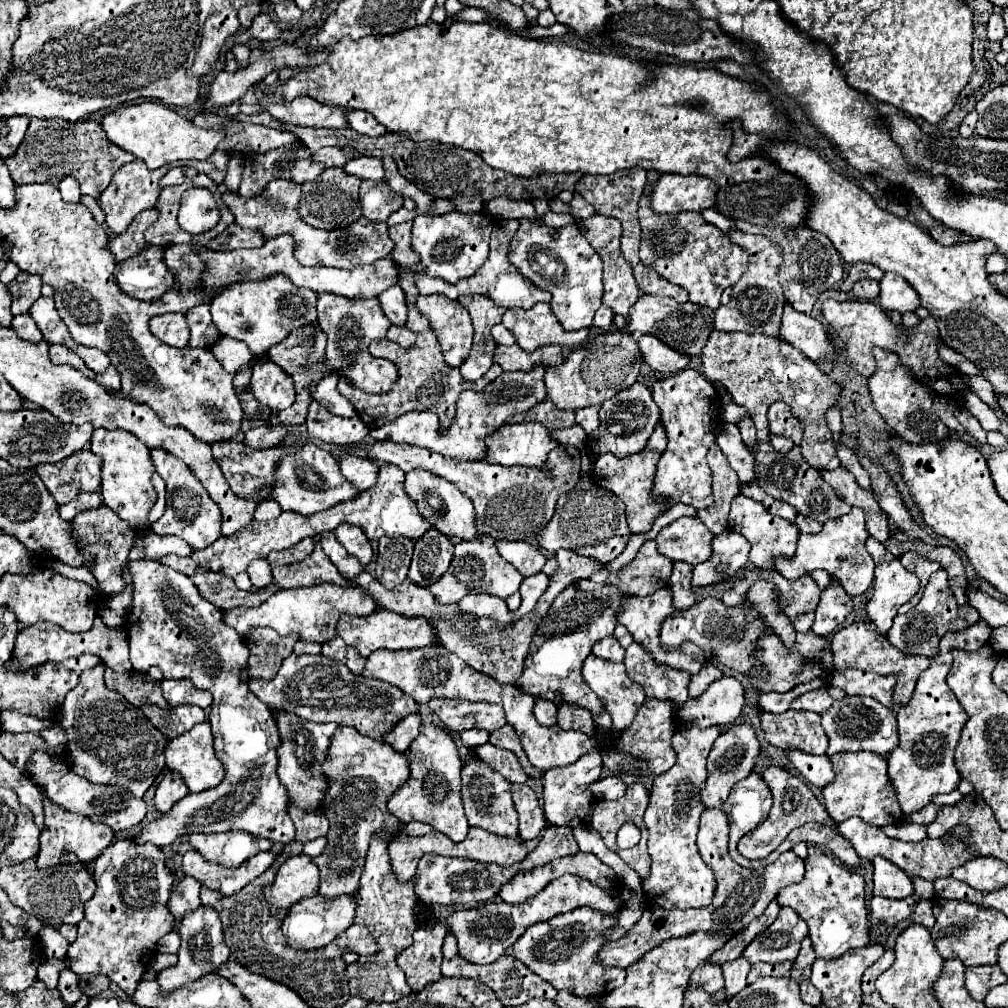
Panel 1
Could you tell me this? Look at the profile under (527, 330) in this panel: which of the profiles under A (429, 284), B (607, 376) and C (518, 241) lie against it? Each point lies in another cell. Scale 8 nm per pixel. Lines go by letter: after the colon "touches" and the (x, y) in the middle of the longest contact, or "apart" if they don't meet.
A: touches (528, 308)
B: touches (582, 344)
C: touches (561, 324)

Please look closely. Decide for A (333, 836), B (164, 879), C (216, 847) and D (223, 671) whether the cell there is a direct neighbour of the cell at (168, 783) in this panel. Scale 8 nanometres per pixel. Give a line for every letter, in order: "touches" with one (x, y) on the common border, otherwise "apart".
A: apart
B: apart
C: apart
D: touches (175, 803)

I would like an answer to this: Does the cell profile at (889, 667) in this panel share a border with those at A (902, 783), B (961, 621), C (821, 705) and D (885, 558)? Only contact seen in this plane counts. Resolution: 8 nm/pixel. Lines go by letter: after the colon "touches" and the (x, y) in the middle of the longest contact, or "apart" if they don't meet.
A: touches (915, 684)
B: touches (905, 651)
C: apart
D: touches (876, 628)

